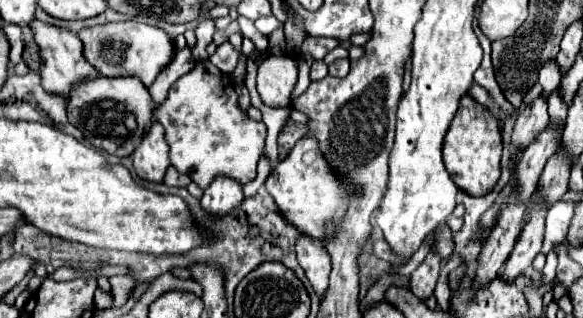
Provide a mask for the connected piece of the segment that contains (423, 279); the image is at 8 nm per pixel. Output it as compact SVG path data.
M433 251L427 253L425 261L411 273L409 283L411 283L411 291L415 297L419 299L427 299L429 295L433 295L437 279L439 279L439 269L441 269L441 257Z

